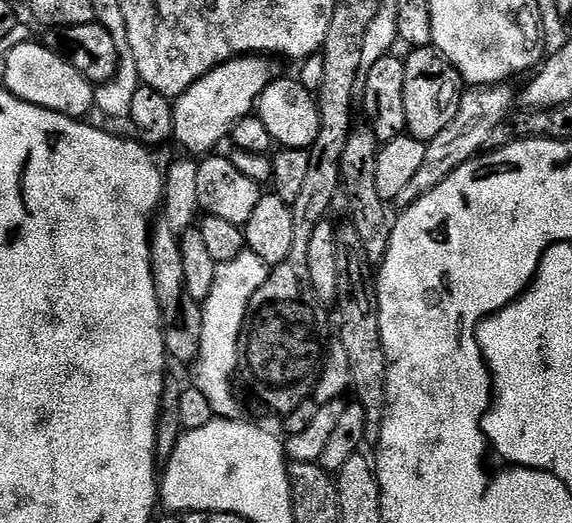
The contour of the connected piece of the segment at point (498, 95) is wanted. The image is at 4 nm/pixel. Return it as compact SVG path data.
M501 84L498 86L472 86L465 89L454 120L450 120L450 124L446 124L446 129L438 132L438 136L434 136L434 140L427 143L426 160L422 160L422 168L418 168L414 180L410 180L408 190L396 197L395 205L397 207L403 208L414 204L426 192L438 188L438 184L442 184L442 180L446 180L446 176L450 176L450 172L457 170L463 162L469 162L471 158L477 157L489 145L494 128L505 125L506 119L509 117L508 109L511 108L512 102L514 106L514 90L512 94L510 87L511 85Z

